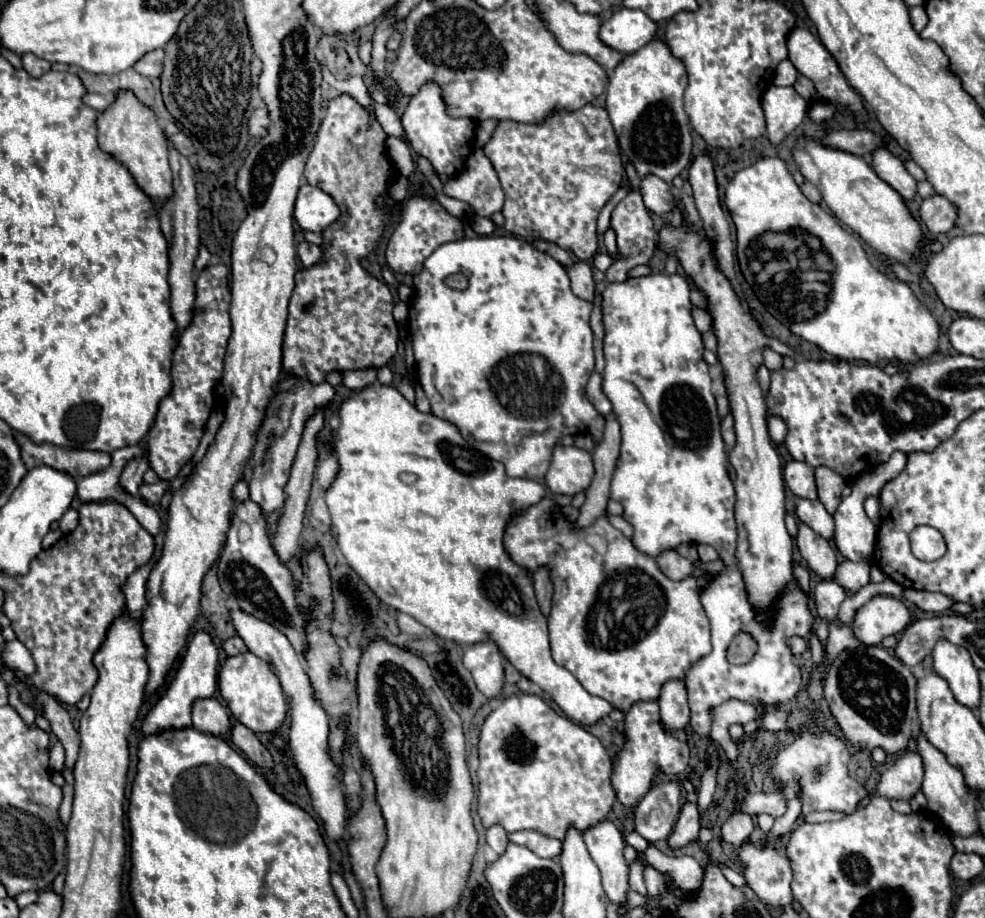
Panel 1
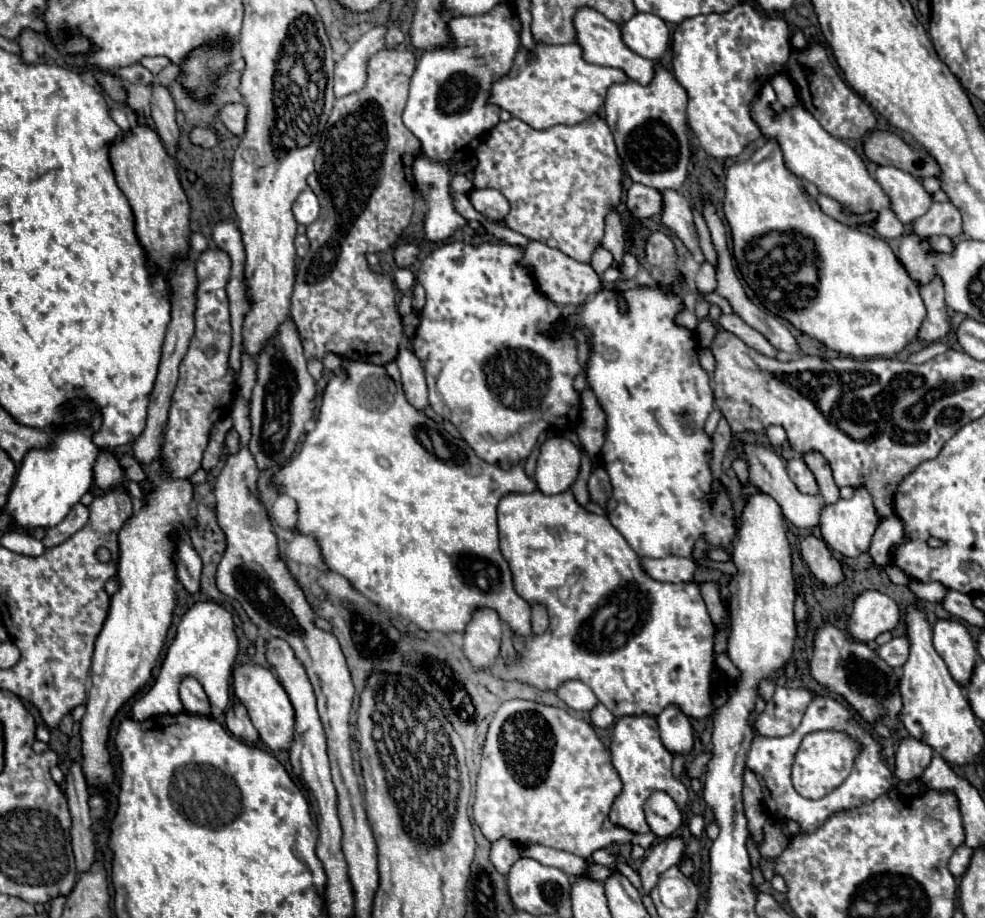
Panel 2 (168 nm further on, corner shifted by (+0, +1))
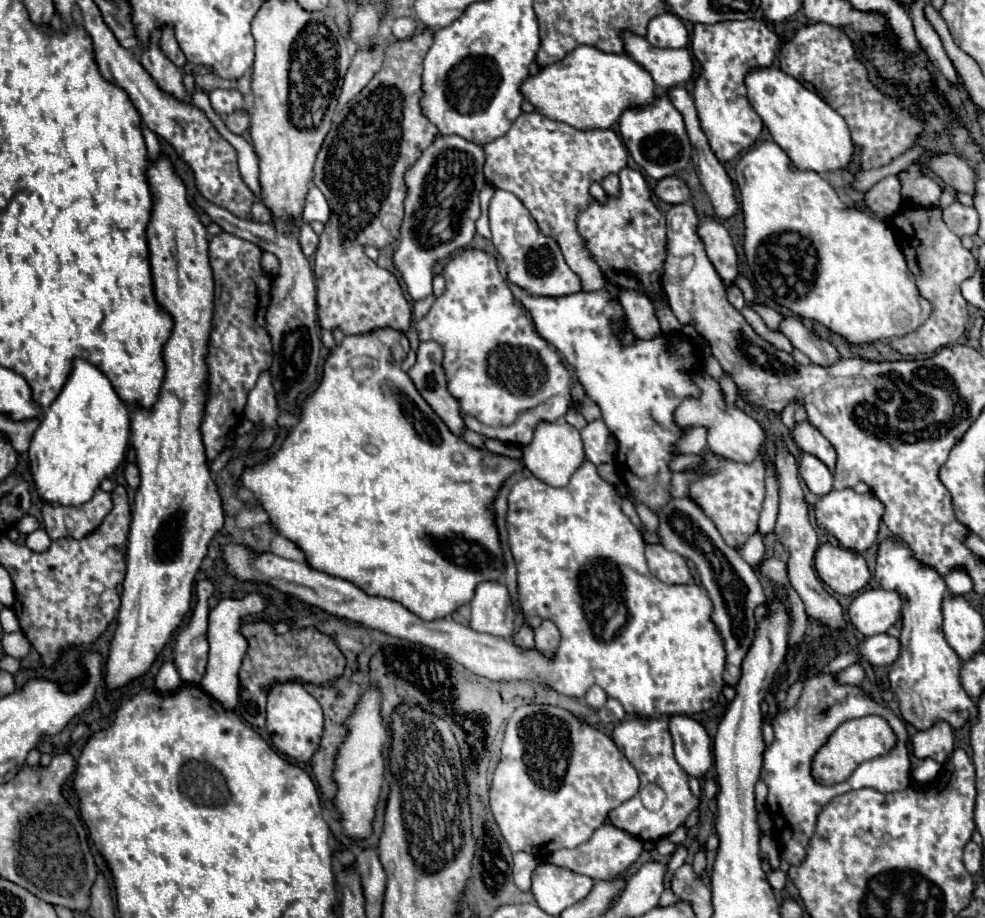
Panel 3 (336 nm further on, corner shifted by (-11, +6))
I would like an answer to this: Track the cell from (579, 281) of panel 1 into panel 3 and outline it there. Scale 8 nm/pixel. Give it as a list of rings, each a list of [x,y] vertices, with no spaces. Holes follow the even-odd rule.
[[[495,190],[489,204],[489,222],[493,246],[501,256],[505,276],[511,284],[523,288],[531,296],[567,296],[581,292],[581,280],[575,272],[571,272],[571,268],[567,268],[559,244],[539,232],[533,216],[515,194]]]

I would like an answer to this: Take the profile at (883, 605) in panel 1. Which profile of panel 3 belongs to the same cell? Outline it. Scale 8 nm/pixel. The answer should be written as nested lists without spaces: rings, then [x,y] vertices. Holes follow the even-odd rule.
[[[871,588],[861,592],[849,606],[847,614],[851,624],[863,634],[873,636],[887,632],[901,612],[901,598],[897,592],[887,592],[883,588]]]

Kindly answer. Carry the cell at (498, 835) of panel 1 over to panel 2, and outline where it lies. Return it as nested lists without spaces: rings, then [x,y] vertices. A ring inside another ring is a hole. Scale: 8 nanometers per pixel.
[[[502,837],[498,841],[492,843],[492,849],[490,849],[490,861],[494,863],[494,867],[506,875],[510,865],[520,857],[520,849],[516,847],[516,843],[512,843],[510,839]]]

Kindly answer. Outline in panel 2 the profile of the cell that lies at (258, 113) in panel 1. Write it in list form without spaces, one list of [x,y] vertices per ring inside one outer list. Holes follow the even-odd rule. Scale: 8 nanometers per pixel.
[[[226,105],[220,111],[222,123],[238,137],[242,137],[244,131],[246,131],[246,117],[248,117],[248,107],[246,105]]]

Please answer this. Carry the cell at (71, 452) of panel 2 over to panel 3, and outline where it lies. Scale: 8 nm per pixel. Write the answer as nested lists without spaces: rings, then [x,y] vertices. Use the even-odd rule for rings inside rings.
[[[75,358],[61,394],[47,408],[31,436],[29,462],[39,496],[63,506],[79,506],[91,500],[101,480],[111,476],[125,460],[129,434],[129,408],[109,378],[91,362]]]

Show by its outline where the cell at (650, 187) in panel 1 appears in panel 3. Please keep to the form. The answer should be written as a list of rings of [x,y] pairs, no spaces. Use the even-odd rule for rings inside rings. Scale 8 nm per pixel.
[[[701,216],[699,236],[703,238],[705,248],[707,248],[707,256],[713,262],[715,270],[719,272],[719,276],[727,284],[733,284],[735,278],[739,276],[737,252],[735,252],[733,240],[731,240],[729,232],[725,230],[725,226],[721,222],[713,220],[713,218]]]

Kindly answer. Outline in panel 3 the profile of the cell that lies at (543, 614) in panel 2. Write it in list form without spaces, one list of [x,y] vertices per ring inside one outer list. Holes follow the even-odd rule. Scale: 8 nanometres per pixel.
[[[543,620],[543,624],[535,630],[535,650],[547,658],[553,658],[559,648],[559,630],[549,620]]]

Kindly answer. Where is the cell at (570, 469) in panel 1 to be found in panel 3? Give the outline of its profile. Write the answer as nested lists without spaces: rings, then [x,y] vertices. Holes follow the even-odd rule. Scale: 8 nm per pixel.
[[[541,420],[535,428],[533,440],[523,448],[523,464],[525,468],[543,480],[549,486],[565,486],[567,480],[573,476],[573,472],[579,468],[579,464],[585,460],[583,442],[579,436],[579,430],[573,428],[567,422],[545,422]]]

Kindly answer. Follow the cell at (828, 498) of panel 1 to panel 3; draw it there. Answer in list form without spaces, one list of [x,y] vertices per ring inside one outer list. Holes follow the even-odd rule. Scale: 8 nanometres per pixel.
[[[799,422],[795,424],[795,428],[791,430],[793,440],[797,442],[797,446],[807,452],[817,456],[821,462],[825,462],[831,470],[835,468],[835,450],[829,444],[829,440],[811,424],[811,422]]]

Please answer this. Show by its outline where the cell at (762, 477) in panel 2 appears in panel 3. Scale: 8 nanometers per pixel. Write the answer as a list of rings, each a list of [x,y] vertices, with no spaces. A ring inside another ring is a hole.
[[[695,372],[693,382],[697,384],[697,388],[701,390],[701,394],[697,398],[685,398],[677,410],[675,410],[675,424],[681,430],[689,430],[689,428],[697,428],[697,426],[705,426],[707,428],[707,444],[715,454],[721,454],[725,458],[731,458],[735,462],[751,462],[755,460],[755,456],[761,450],[763,442],[765,442],[765,432],[763,428],[743,410],[739,410],[737,406],[727,406],[723,396],[719,394],[719,382],[715,378],[711,378],[707,372]]]

